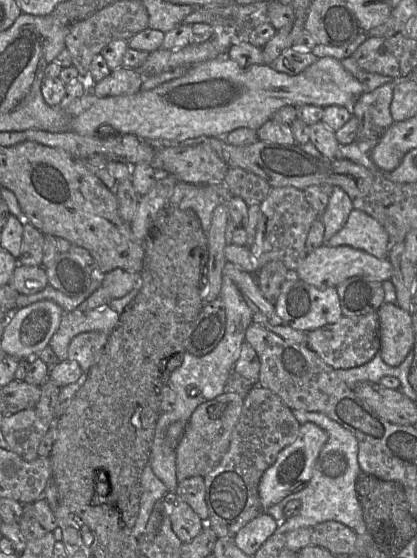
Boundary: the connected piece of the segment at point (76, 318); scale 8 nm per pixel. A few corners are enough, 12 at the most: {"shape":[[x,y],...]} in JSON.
{"shape":[[109,306],[65,312],[49,347],[58,361],[78,334],[110,335],[119,315]]}

